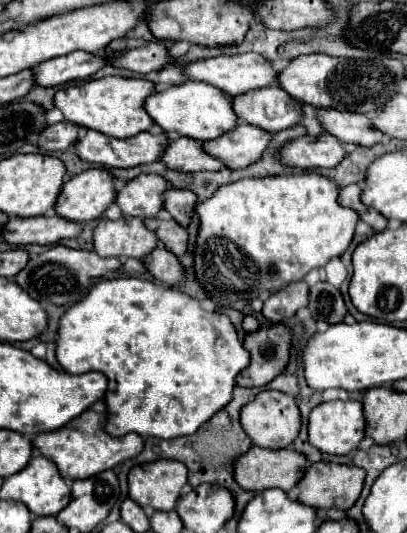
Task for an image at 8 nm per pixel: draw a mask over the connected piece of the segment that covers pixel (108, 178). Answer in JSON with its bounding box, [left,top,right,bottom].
[56,168,114,222]

